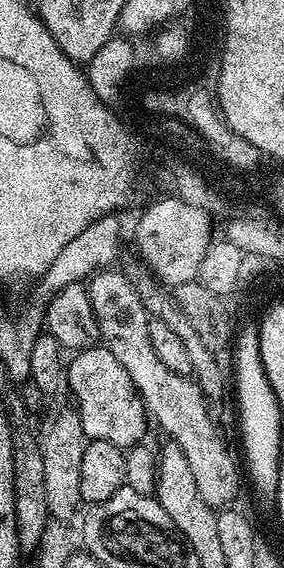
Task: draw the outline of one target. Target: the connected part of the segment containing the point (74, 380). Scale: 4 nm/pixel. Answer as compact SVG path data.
M96 344L87 350L80 350L72 362L65 366L65 386L71 389L75 397L74 409L79 411L81 428L90 441L106 440L120 448L138 446L147 434L149 415L147 407L139 399L139 390L133 384L129 372L121 368L117 356L109 352L106 346Z

